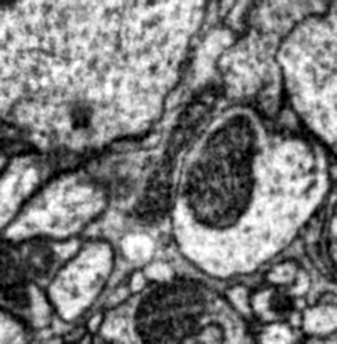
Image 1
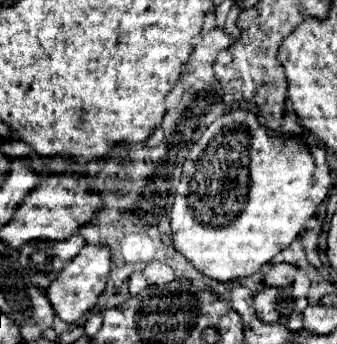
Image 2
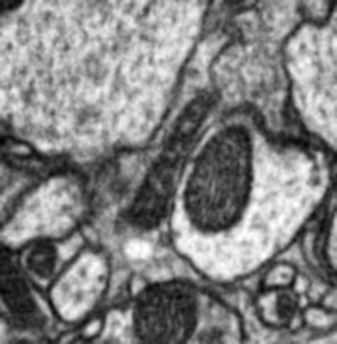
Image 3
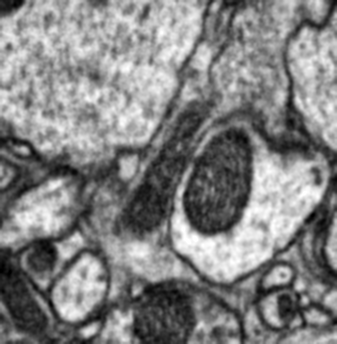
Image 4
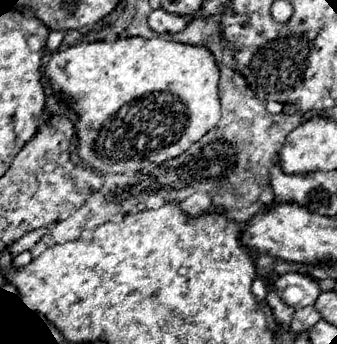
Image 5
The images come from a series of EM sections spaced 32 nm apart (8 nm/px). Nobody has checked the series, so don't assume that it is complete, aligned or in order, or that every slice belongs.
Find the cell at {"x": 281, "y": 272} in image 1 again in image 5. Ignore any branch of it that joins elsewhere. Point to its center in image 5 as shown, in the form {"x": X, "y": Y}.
{"x": 160, "y": 20}

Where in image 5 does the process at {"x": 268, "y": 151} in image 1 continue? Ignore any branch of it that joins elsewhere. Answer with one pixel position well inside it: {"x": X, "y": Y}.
{"x": 140, "y": 100}

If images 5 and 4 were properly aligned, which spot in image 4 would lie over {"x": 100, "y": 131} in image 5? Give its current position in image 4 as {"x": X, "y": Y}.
{"x": 246, "y": 154}

